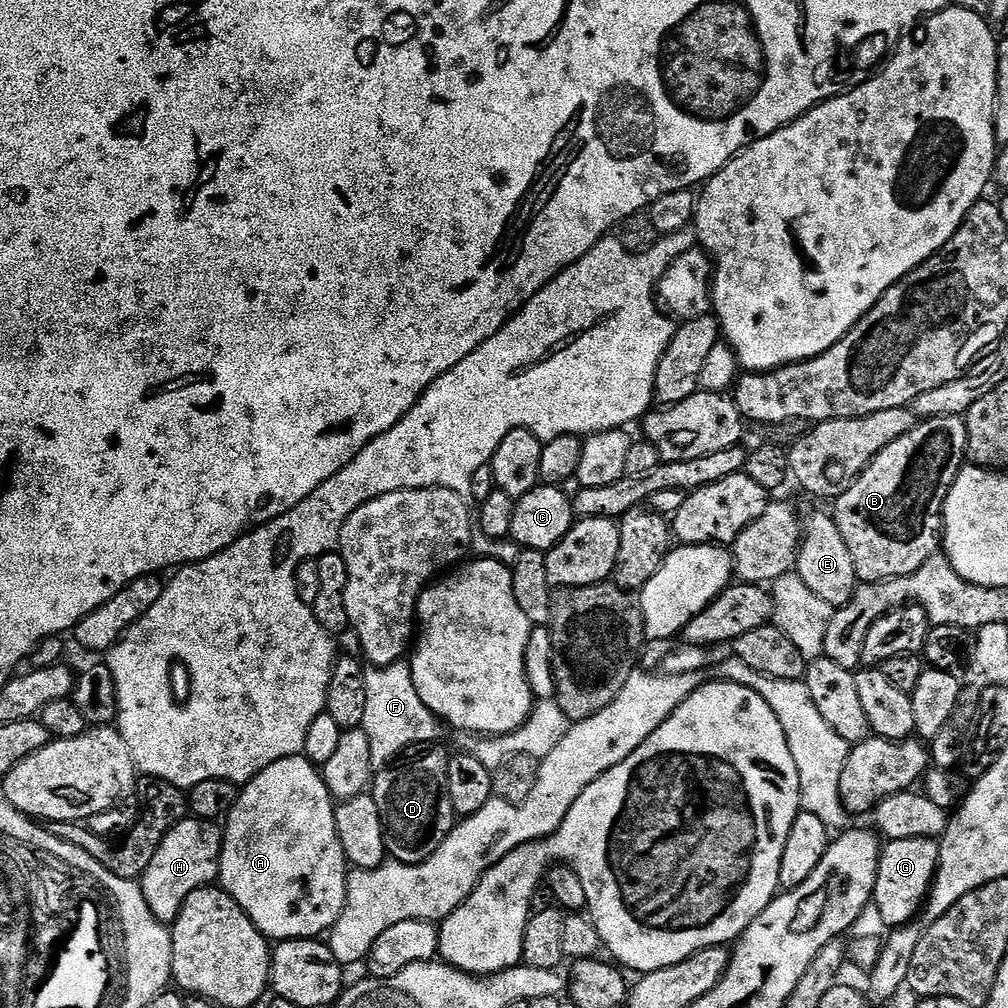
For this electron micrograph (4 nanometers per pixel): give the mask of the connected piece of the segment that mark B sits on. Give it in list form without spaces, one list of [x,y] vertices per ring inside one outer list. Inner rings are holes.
[[[939,416],[938,418],[930,418],[929,420],[921,419],[917,423],[916,428],[906,434],[902,434],[902,438],[898,438],[898,442],[890,442],[890,446],[886,446],[886,450],[882,450],[882,454],[875,456],[866,466],[864,472],[860,473],[855,480],[849,483],[844,493],[836,497],[834,501],[834,507],[836,507],[834,519],[838,530],[842,532],[842,539],[846,542],[846,547],[850,549],[850,558],[854,558],[854,570],[856,571],[857,581],[873,584],[879,580],[889,580],[890,578],[905,576],[906,574],[914,574],[914,570],[918,570],[918,566],[922,566],[922,562],[926,562],[931,556],[937,555],[941,551],[946,494],[950,490],[950,486],[954,482],[954,478],[959,474],[961,468],[965,467],[967,451],[968,425],[965,417]]]

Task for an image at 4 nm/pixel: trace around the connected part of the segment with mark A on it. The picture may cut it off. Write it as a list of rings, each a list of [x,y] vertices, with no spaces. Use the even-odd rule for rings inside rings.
[[[303,754],[282,758],[266,770],[258,773],[253,780],[239,789],[236,804],[227,814],[226,823],[222,828],[222,843],[220,846],[220,871],[218,873],[219,887],[223,888],[228,895],[236,899],[236,904],[254,922],[256,929],[267,936],[269,941],[279,942],[282,940],[310,940],[325,935],[338,922],[338,918],[344,909],[346,894],[348,893],[348,873],[350,865],[344,858],[344,851],[340,845],[340,839],[336,833],[336,810],[334,797],[328,792],[321,769],[309,762]]]

